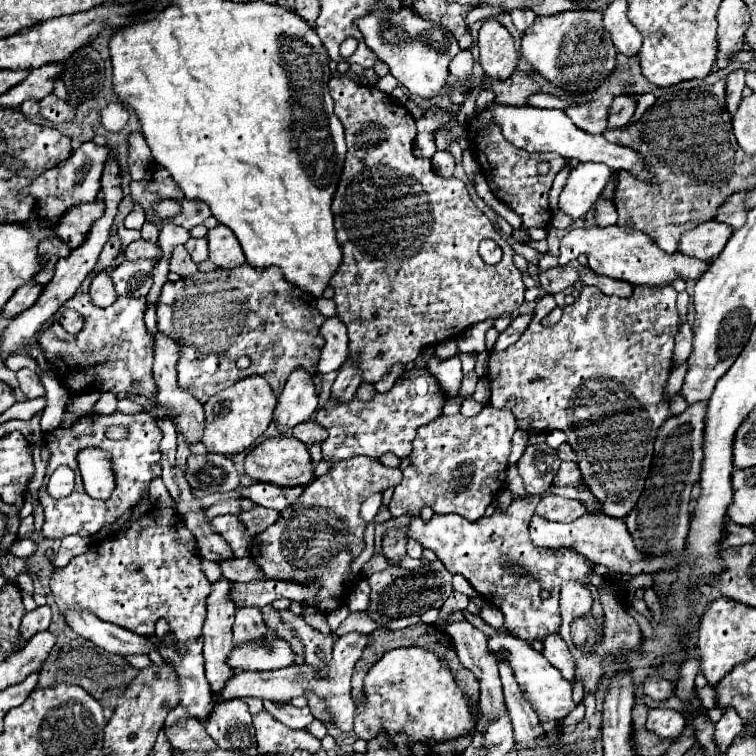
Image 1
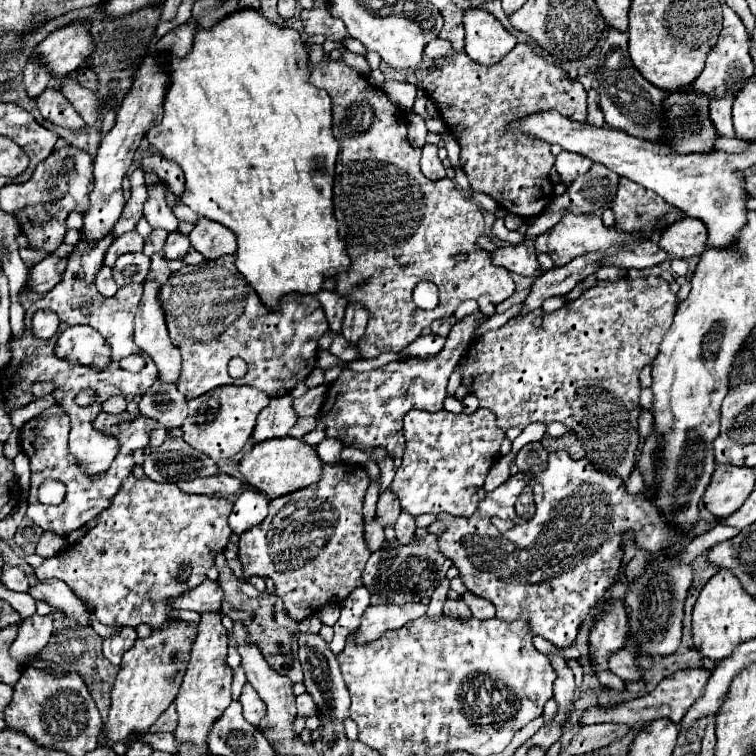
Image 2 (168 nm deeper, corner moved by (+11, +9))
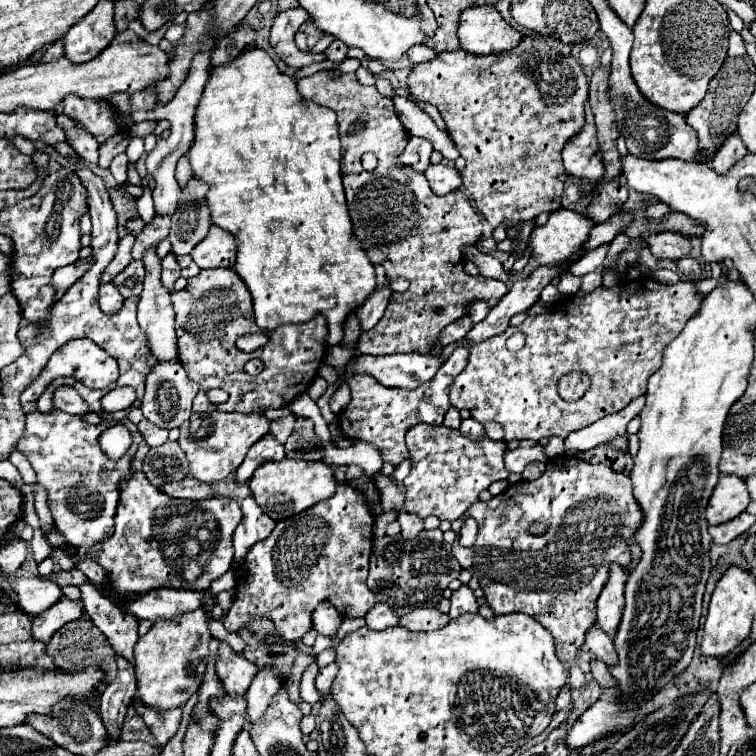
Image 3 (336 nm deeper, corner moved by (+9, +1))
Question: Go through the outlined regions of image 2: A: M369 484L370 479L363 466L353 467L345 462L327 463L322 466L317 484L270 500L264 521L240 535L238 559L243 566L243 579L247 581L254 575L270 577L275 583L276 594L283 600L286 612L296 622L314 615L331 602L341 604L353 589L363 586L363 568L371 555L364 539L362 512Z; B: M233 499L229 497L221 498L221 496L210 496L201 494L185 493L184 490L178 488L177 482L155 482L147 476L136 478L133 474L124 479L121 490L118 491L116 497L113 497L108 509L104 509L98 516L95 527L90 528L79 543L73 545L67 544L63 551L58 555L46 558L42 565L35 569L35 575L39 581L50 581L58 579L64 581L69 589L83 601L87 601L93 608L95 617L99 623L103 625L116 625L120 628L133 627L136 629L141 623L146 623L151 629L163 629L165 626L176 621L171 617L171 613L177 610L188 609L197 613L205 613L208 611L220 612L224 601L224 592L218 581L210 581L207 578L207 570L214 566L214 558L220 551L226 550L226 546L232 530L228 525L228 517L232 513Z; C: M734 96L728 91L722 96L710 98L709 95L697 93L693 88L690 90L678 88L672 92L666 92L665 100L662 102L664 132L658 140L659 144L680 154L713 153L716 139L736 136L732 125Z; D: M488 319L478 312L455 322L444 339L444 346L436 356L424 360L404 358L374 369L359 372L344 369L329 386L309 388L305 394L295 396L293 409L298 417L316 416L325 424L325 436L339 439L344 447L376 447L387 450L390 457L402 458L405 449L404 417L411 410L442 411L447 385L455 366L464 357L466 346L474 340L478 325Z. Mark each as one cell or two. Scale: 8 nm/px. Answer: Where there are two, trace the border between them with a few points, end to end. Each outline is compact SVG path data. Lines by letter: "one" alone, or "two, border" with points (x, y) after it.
A: one
B: two, border (207, 579), (173, 598), (170, 602), (176, 608)
C: two, border (710, 98), (708, 114), (716, 132), (720, 136)
D: two, border (327, 386), (323, 402), (316, 415)

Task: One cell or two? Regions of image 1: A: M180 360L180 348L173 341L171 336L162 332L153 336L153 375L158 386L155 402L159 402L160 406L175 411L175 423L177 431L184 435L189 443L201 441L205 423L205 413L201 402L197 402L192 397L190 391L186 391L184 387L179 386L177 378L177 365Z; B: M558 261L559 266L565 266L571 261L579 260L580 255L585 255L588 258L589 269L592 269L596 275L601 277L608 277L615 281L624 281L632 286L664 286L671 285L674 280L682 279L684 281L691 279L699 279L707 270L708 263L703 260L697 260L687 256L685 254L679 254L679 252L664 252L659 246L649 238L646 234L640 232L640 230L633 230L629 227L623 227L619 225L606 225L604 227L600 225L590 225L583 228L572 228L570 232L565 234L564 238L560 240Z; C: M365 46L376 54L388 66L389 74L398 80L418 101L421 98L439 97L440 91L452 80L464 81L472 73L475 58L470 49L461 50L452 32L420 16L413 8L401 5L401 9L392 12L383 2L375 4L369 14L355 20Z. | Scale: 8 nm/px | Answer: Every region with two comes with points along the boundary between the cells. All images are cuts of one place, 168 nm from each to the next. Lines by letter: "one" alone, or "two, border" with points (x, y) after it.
A: one
B: one
C: two, border (460, 48), (448, 63), (448, 73), (451, 77)

